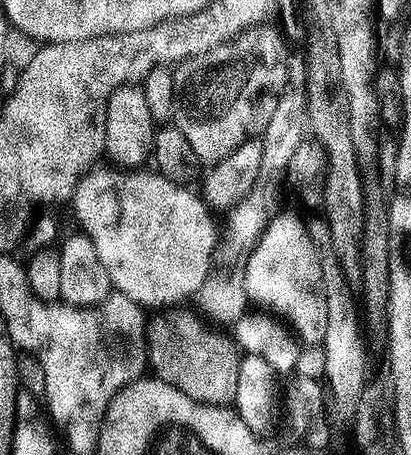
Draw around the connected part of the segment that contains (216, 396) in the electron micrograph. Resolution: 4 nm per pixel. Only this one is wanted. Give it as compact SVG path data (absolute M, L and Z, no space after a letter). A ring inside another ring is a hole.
M184 308L157 314L160 315L146 326L151 373L190 396L190 400L207 406L231 407L238 392L238 368L242 357L235 341L227 333L219 334L216 331L219 329L205 324L195 313L187 314Z

